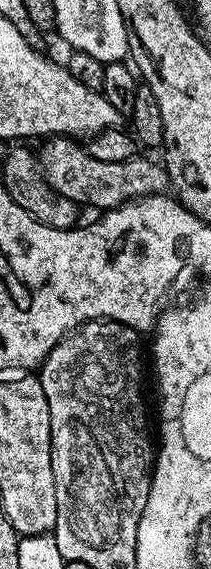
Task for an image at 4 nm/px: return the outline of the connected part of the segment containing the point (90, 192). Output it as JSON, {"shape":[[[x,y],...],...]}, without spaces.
{"shape":[[[52,137],[45,143],[48,144],[38,151],[38,158],[41,167],[44,168],[44,175],[48,178],[48,184],[74,204],[89,203],[92,207],[100,207],[99,209],[111,209],[121,207],[122,204],[128,203],[132,199],[140,199],[144,195],[163,195],[169,190],[168,172],[159,162],[151,163],[150,160],[143,159],[143,157],[121,163],[98,161],[98,157],[90,157],[87,146],[80,144],[79,147],[76,144],[79,142],[72,137]]]}

